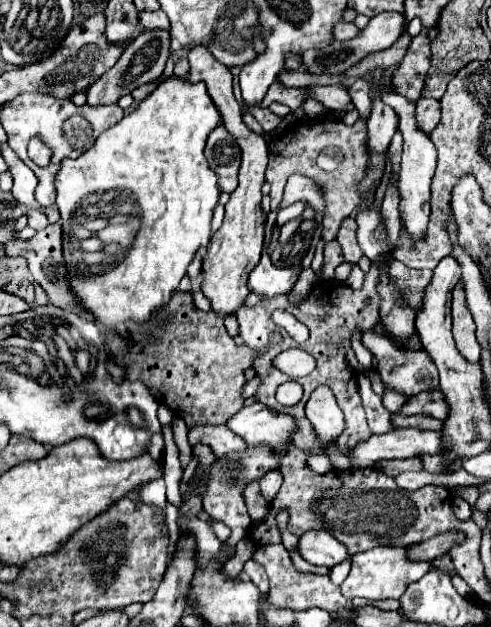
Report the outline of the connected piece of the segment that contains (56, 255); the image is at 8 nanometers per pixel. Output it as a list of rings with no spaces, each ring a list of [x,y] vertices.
[[[49,224],[47,228],[35,232],[33,238],[29,238],[27,258],[29,258],[29,270],[33,278],[47,292],[51,304],[77,312],[81,316],[89,316],[85,310],[77,306],[77,302],[73,302],[73,296],[69,294],[65,266],[61,266],[63,252],[61,252],[61,226],[59,224]]]

